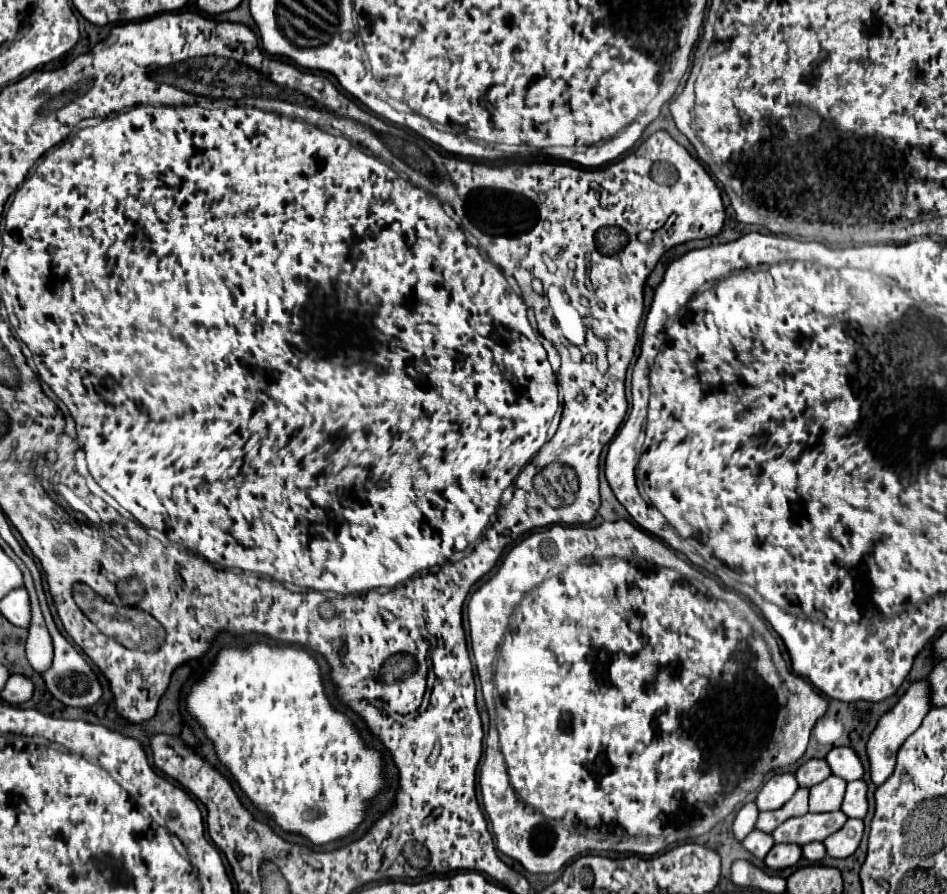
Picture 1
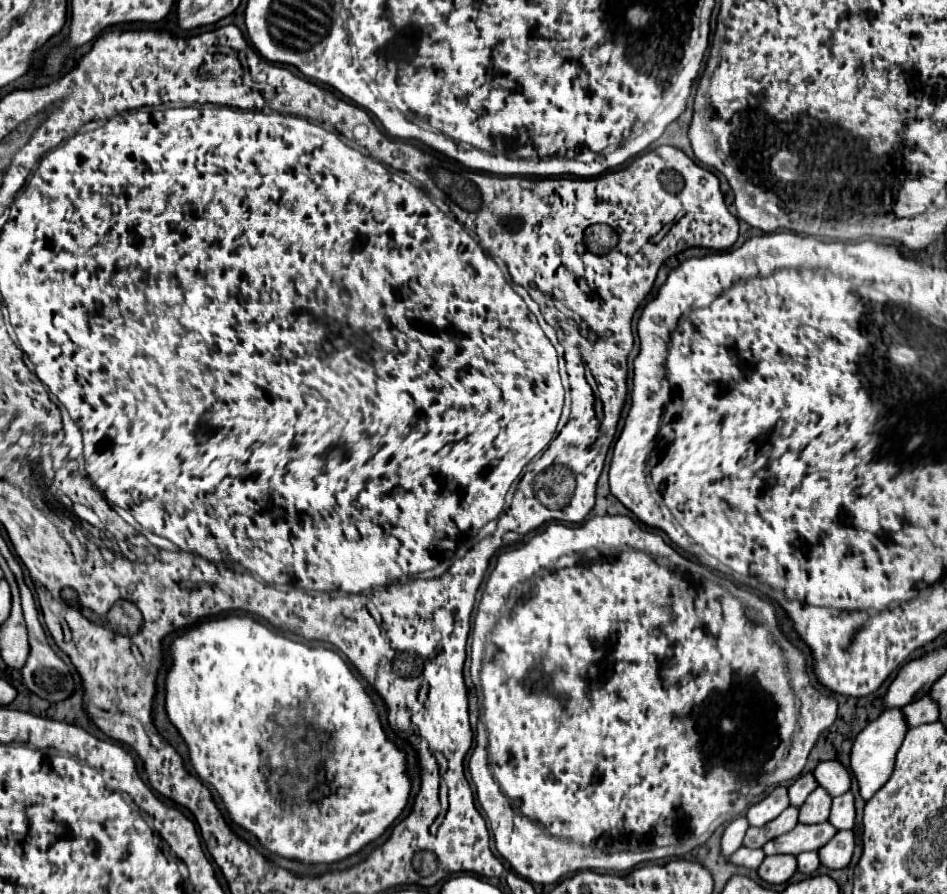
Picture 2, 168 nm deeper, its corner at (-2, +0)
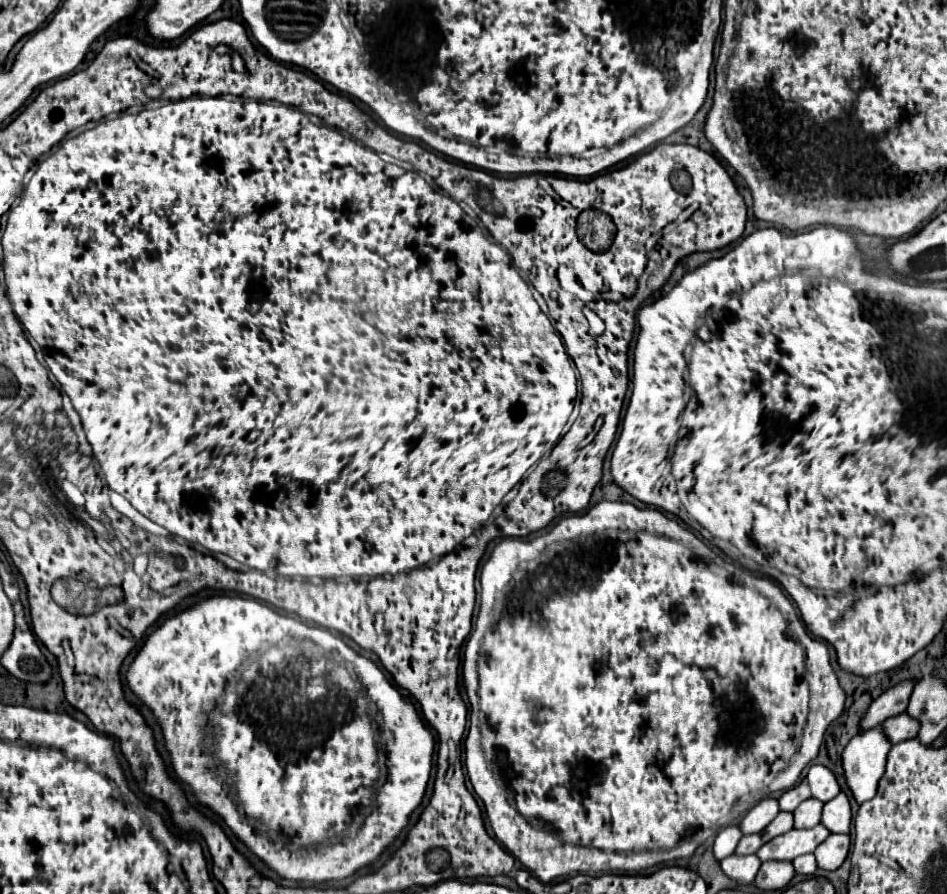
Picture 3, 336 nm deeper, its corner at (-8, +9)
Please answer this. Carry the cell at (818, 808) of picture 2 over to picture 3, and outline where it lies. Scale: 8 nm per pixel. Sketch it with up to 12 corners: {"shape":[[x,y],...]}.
{"shape":[[803,801],[793,811],[795,829],[811,829],[821,821],[823,803]]}

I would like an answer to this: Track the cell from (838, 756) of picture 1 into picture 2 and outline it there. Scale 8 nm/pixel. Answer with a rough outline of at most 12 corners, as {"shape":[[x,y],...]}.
{"shape":[[839,760],[813,770],[819,786],[831,796],[851,788],[851,770]]}

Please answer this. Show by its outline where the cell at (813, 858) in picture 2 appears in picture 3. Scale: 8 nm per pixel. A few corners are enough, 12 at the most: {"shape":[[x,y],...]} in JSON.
{"shape":[[813,855],[793,861],[795,873],[815,875],[817,863]]}

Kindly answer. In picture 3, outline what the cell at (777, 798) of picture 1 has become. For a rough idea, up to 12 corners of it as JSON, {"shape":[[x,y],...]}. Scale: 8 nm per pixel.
{"shape":[[775,799],[757,803],[739,823],[743,835],[761,833],[779,813]]}

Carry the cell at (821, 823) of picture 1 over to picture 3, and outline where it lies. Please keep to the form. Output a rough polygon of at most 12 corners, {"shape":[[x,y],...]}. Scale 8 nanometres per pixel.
{"shape":[[823,825],[791,829],[767,841],[755,855],[793,861],[813,853],[829,837]]}

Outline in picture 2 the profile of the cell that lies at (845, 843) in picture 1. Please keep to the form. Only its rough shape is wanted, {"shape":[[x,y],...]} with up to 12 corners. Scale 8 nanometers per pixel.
{"shape":[[839,830],[823,850],[821,864],[845,868],[855,850],[853,830]]}

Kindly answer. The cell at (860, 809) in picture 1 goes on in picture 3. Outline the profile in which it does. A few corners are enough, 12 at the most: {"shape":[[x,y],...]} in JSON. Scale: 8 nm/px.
{"shape":[[845,793],[823,805],[821,825],[849,833],[851,807]]}

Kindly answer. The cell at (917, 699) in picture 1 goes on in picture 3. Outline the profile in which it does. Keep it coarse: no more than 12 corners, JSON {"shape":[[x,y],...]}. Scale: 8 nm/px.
{"shape":[[875,727],[841,753],[859,805],[875,797],[891,743]]}

